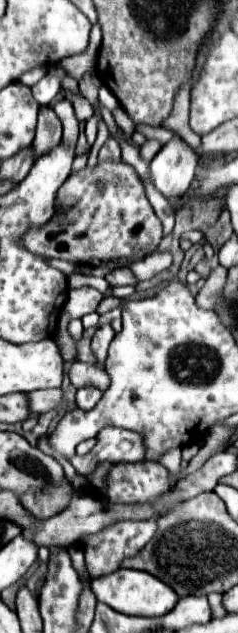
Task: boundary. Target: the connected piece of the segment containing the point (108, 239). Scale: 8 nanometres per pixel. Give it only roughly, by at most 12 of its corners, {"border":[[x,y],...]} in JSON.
{"border":[[131,165],[71,173],[21,245],[105,267],[159,247]]}

